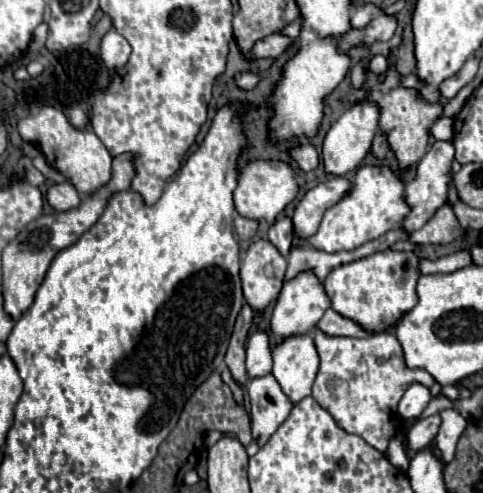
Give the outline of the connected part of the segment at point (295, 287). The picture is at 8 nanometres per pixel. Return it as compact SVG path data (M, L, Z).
M301 271L301 275L285 281L279 299L275 303L275 311L273 311L273 319L271 319L271 345L279 343L281 339L289 337L289 335L303 335L315 329L315 325L319 323L321 315L331 307L329 297L325 295L325 287L323 283L317 279L317 275L313 275L313 271Z

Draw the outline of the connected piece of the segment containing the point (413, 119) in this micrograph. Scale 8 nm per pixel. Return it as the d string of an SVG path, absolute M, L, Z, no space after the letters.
M397 87L391 89L389 93L379 97L379 107L381 107L381 119L379 127L381 131L389 137L389 145L403 169L407 169L411 163L417 163L429 147L429 129L437 119L443 115L443 105L441 103L429 103L427 99L421 99L421 93L417 89L409 87Z

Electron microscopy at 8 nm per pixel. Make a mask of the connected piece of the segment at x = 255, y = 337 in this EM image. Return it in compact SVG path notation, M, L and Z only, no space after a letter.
M253 331L247 339L247 373L249 377L263 377L271 373L271 345L267 331Z

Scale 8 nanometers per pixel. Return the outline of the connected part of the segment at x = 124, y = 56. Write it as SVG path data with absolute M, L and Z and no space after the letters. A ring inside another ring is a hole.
M111 29L101 41L101 57L107 67L123 67L129 61L131 45L129 41Z

